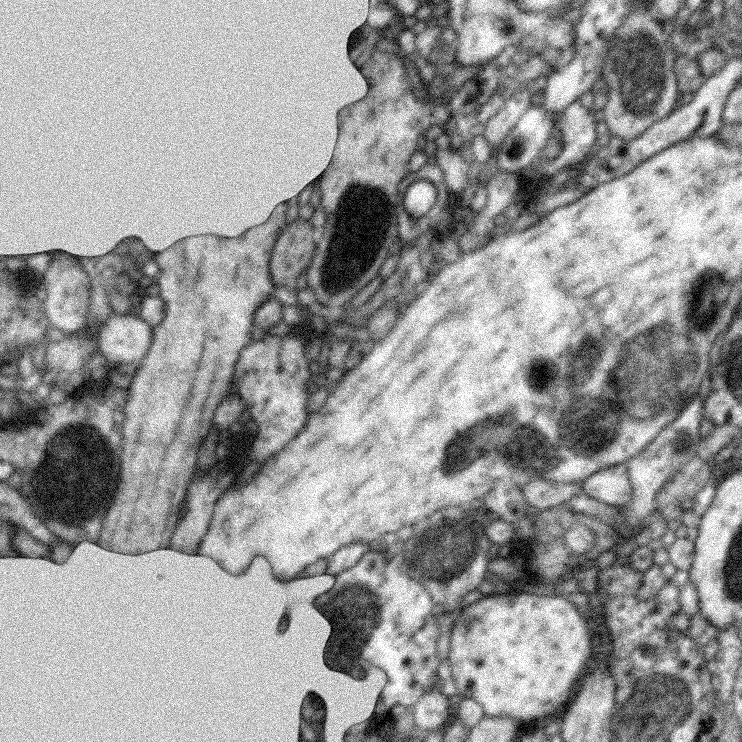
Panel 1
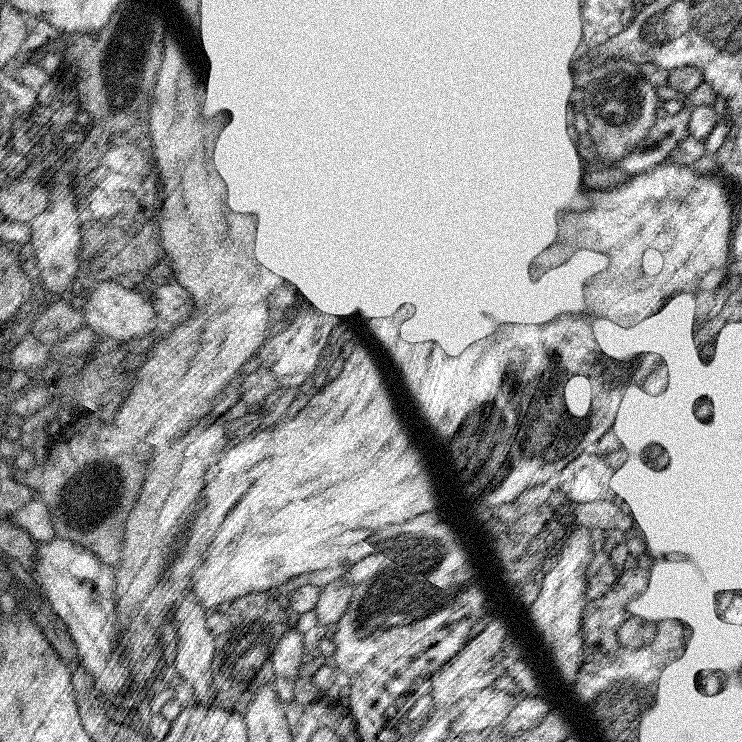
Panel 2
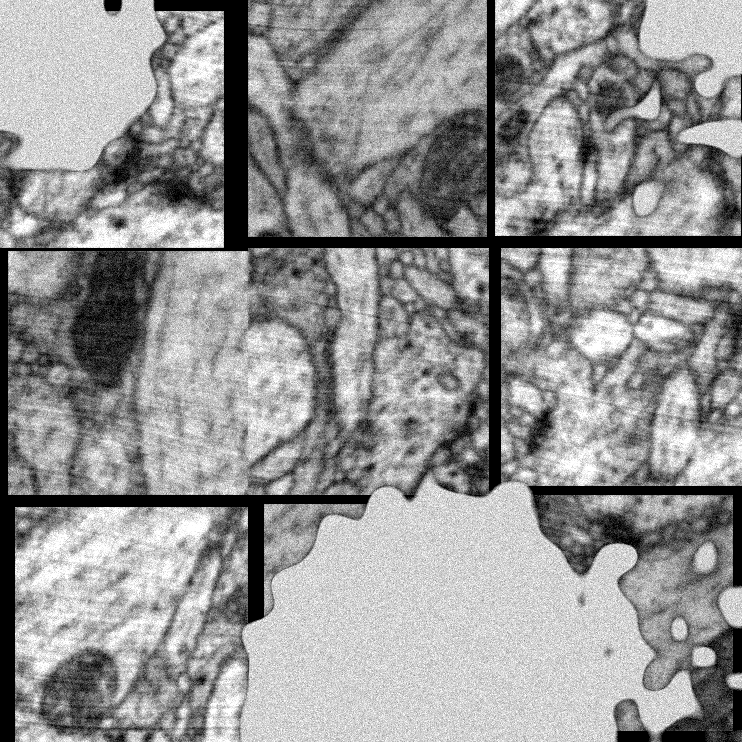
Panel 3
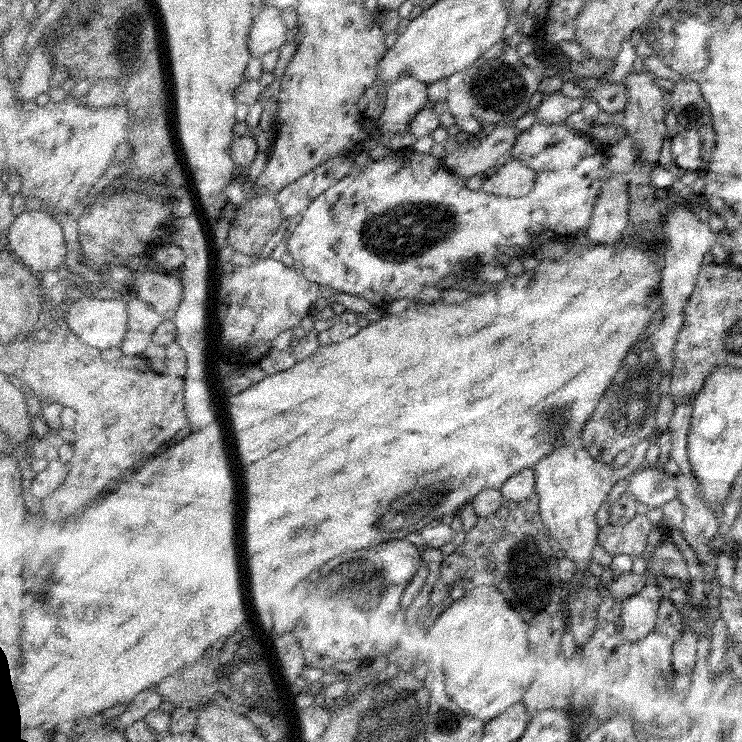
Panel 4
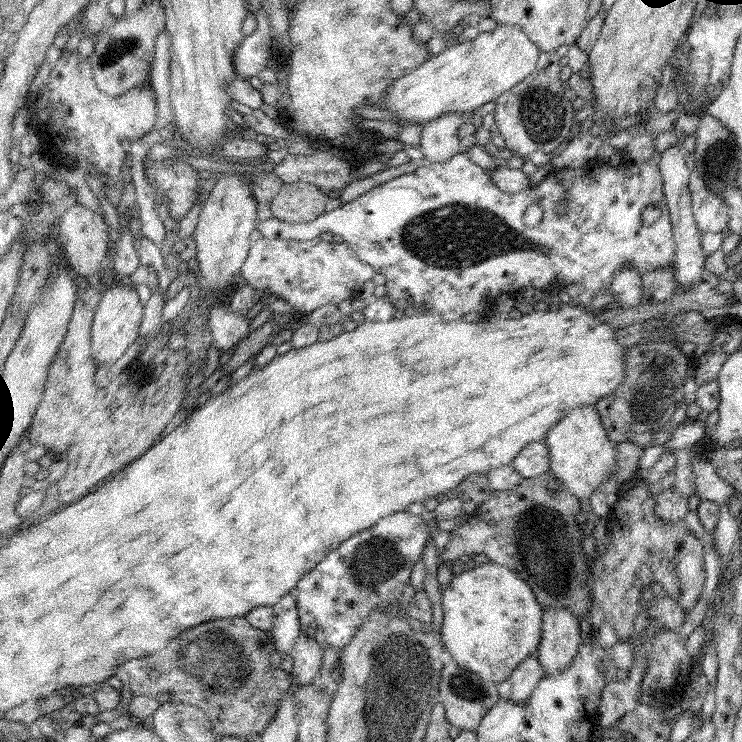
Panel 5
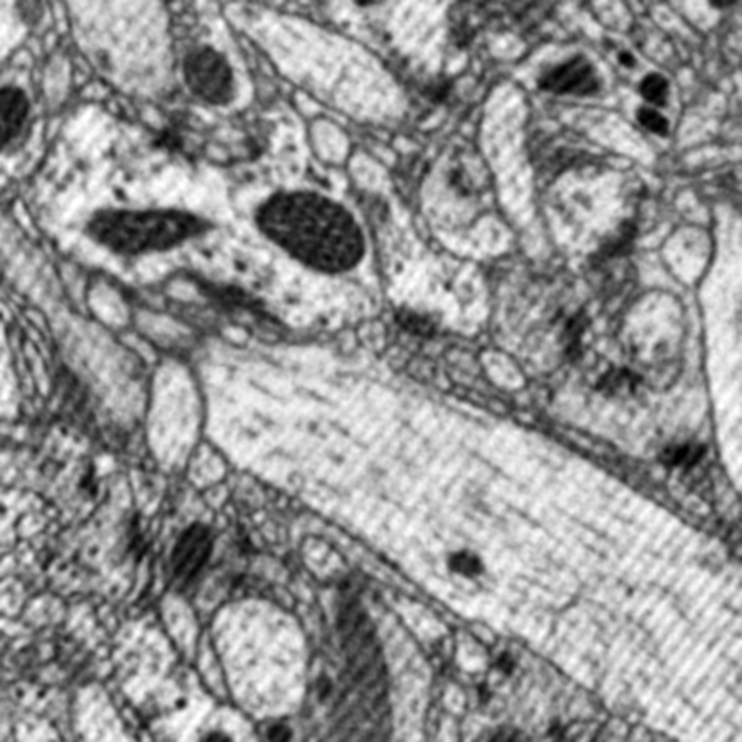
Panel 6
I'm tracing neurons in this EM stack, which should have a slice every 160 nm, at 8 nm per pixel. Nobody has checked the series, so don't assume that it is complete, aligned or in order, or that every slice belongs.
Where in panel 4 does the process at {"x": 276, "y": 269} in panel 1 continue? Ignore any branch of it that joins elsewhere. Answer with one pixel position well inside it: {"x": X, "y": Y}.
{"x": 257, "y": 222}

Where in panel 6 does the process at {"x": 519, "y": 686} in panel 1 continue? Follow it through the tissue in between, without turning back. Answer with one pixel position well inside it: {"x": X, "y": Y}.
{"x": 260, "y": 646}

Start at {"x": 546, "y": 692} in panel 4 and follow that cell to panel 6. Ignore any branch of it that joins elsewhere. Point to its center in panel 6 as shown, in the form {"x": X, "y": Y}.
{"x": 176, "y": 615}

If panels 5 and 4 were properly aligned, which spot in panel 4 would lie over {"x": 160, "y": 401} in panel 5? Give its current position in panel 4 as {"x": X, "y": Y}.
{"x": 174, "y": 394}

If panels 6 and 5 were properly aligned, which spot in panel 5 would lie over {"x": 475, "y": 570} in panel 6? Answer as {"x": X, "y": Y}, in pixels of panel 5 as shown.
{"x": 250, "y": 553}

